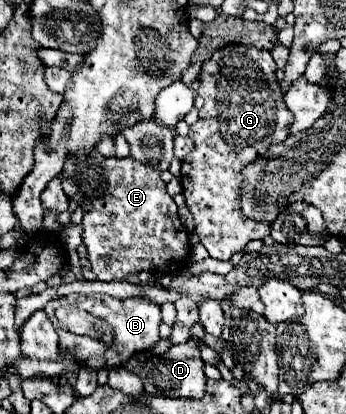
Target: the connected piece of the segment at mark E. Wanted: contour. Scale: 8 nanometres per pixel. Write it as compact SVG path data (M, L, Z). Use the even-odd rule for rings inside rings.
M98 150L82 154L78 162L66 158L62 168L62 188L70 200L84 208L82 242L98 280L120 280L142 270L152 274L186 270L190 238L160 174L160 170L142 164L132 156L106 158Z

